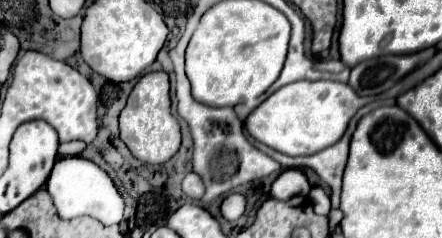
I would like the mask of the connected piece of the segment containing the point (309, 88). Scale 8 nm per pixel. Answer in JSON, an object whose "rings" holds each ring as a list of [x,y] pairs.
{"rings":[[[294,81],[272,93],[246,119],[248,133],[260,143],[286,155],[312,155],[334,145],[346,131],[354,113],[372,99],[386,99],[392,93],[378,97],[360,97],[350,85],[336,81]]]}

